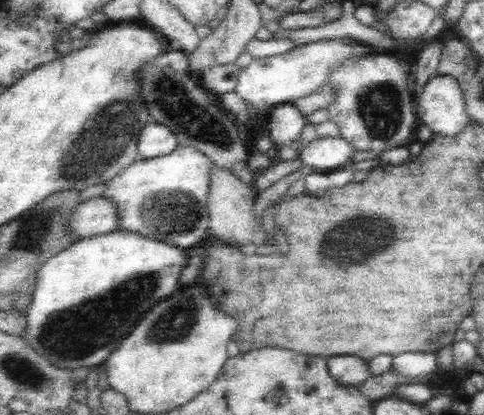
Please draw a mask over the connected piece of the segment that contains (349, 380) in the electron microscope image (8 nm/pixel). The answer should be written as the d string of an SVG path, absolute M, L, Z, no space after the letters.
M338 355L328 358L331 375L342 384L359 385L373 374L369 361L354 355Z

